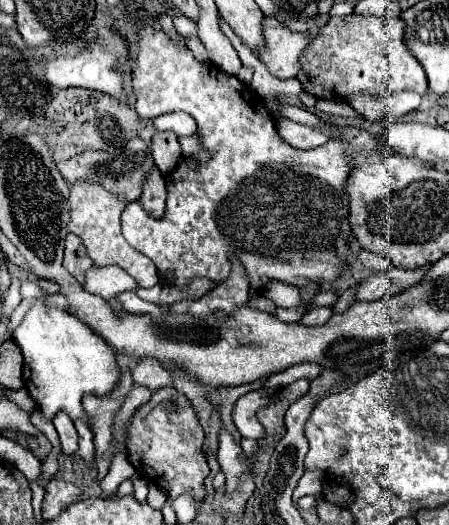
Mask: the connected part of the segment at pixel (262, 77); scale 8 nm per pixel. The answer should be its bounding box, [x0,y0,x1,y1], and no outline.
[220,19,302,97]

